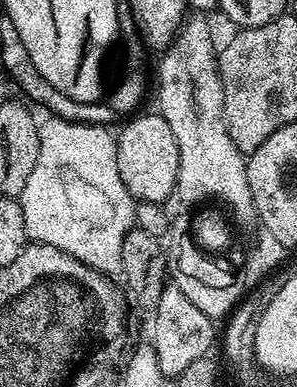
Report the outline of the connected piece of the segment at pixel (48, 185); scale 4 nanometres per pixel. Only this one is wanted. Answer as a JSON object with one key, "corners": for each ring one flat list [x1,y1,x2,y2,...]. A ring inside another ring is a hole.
{"corners":[[51,117,38,124,39,147,36,166,33,167,25,189,19,198,25,216,28,240,36,244,57,247,87,266,108,275,121,267,121,247,125,235,135,225,135,206,131,192,125,187,117,166,116,136,97,125,75,123]]}

